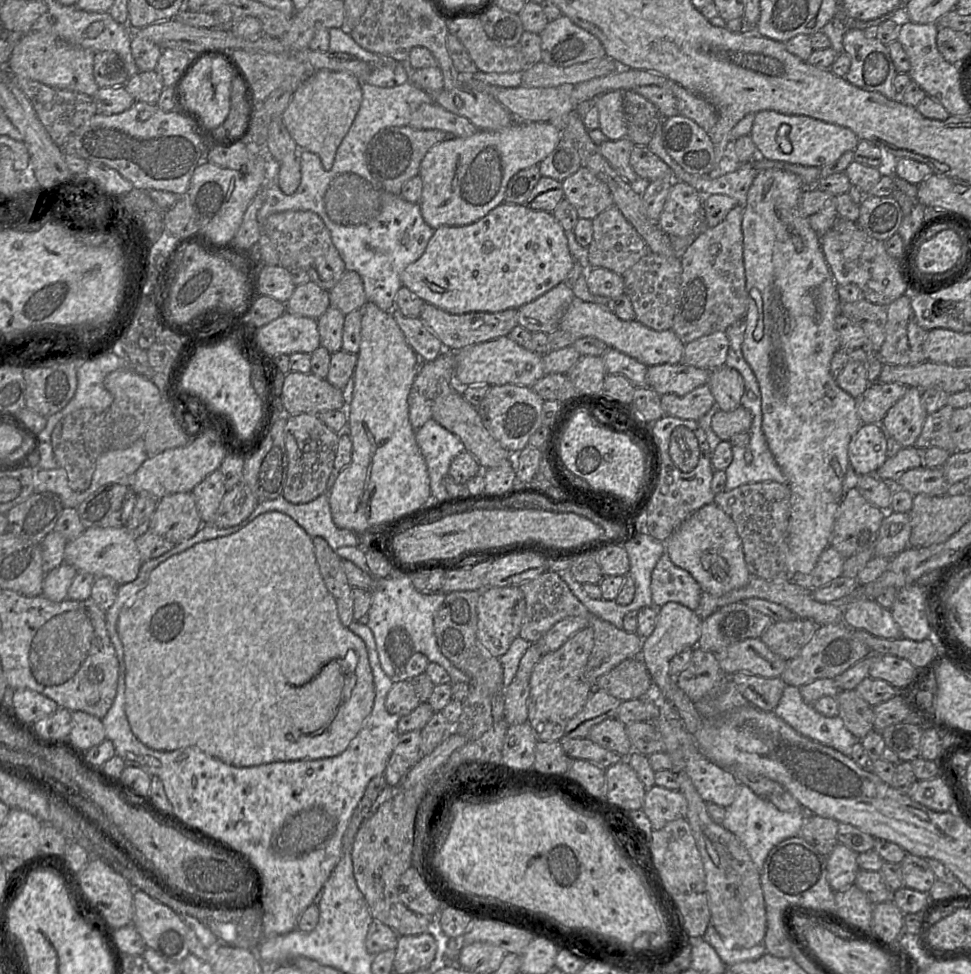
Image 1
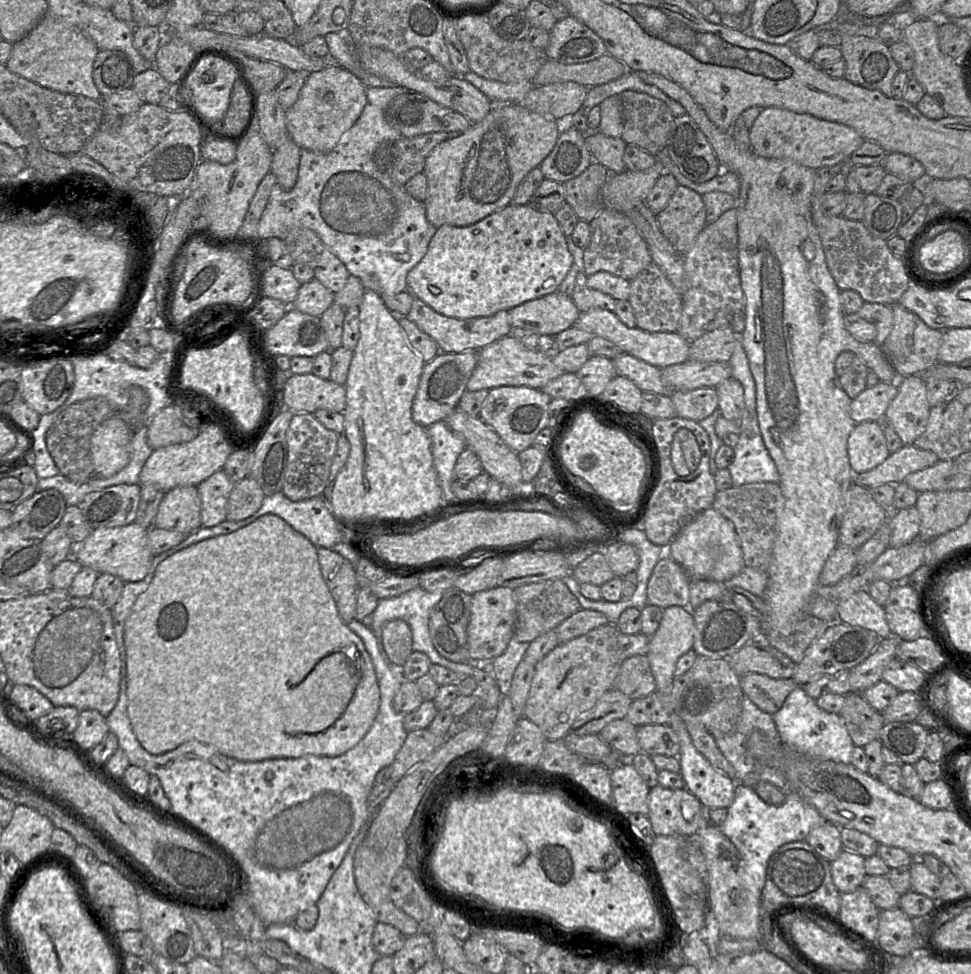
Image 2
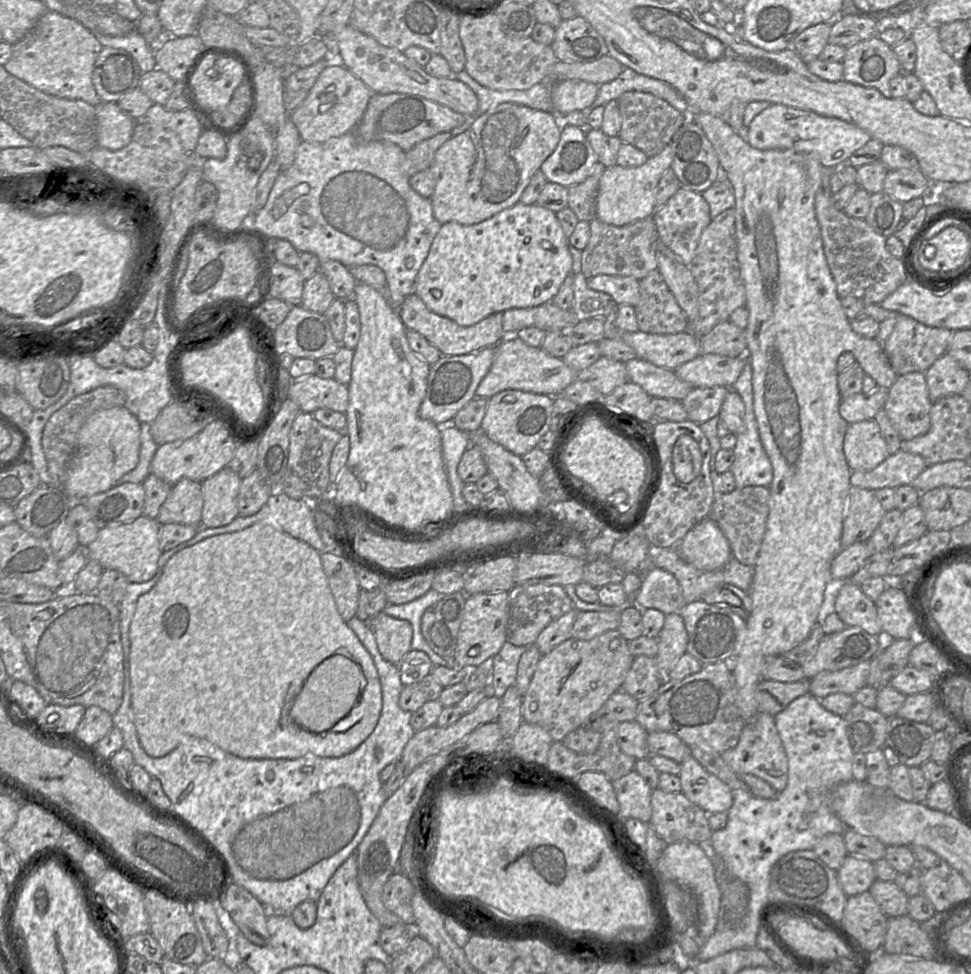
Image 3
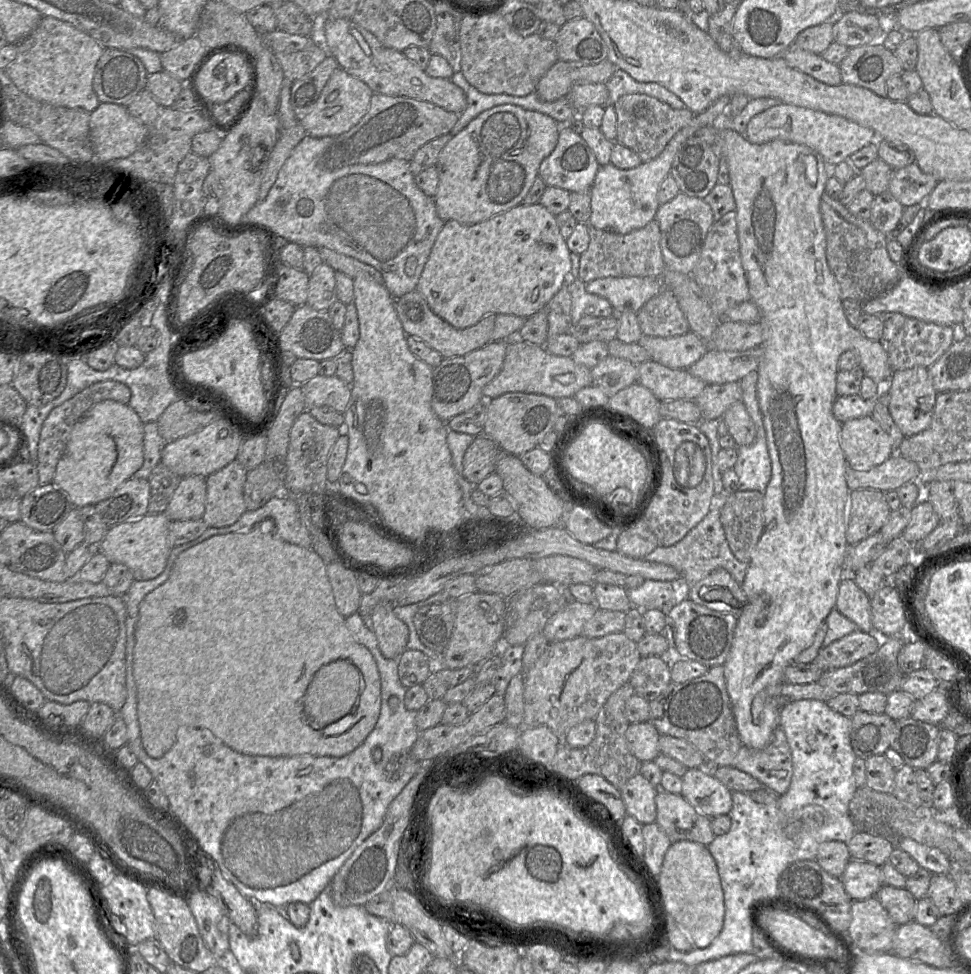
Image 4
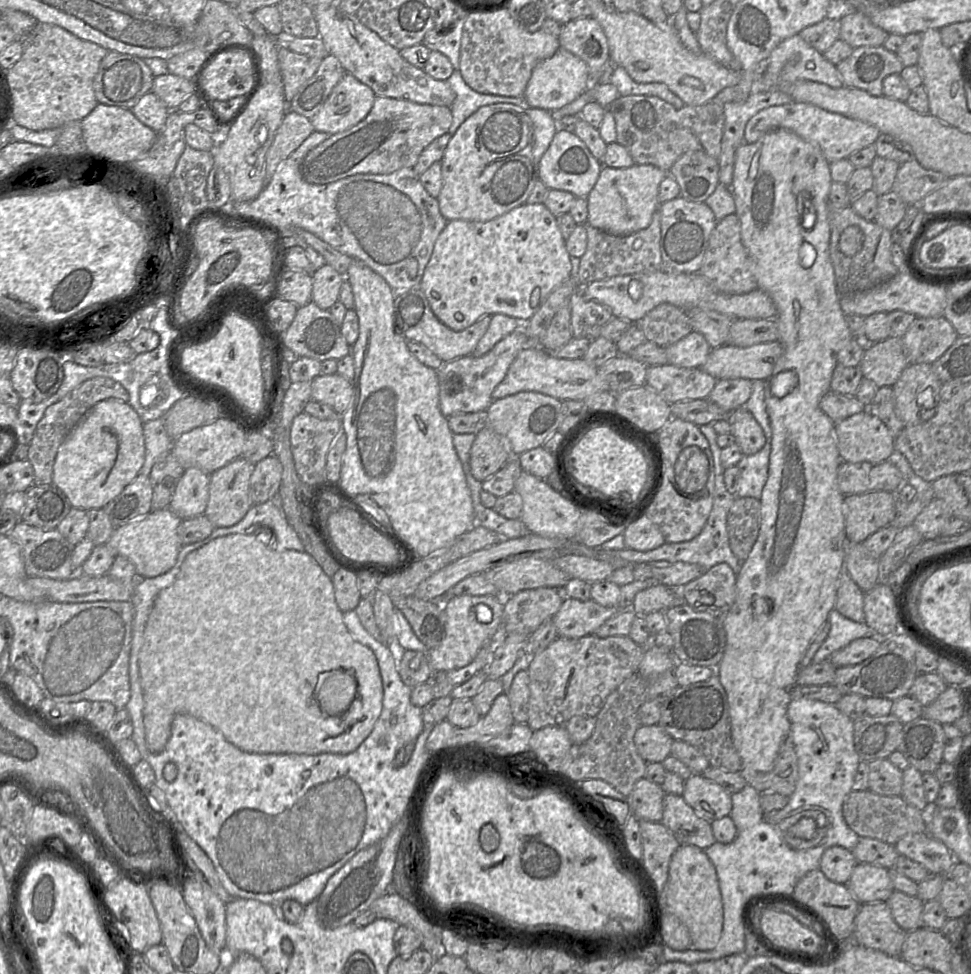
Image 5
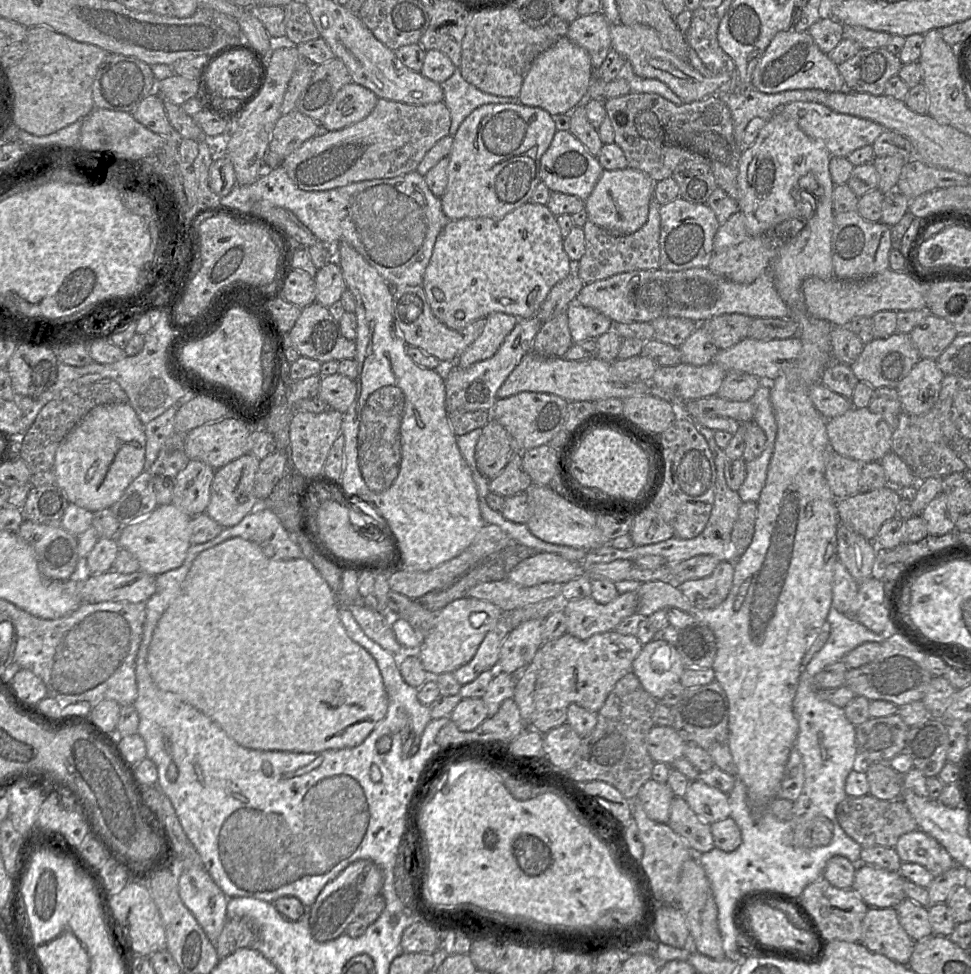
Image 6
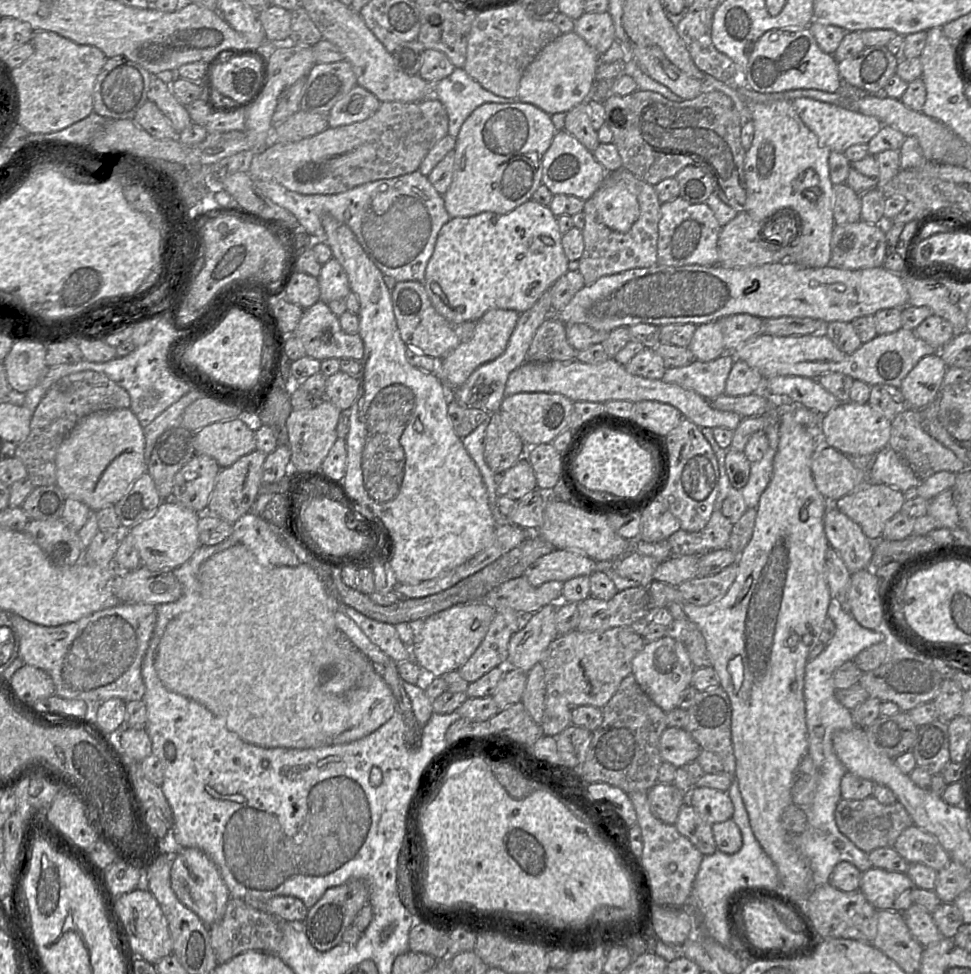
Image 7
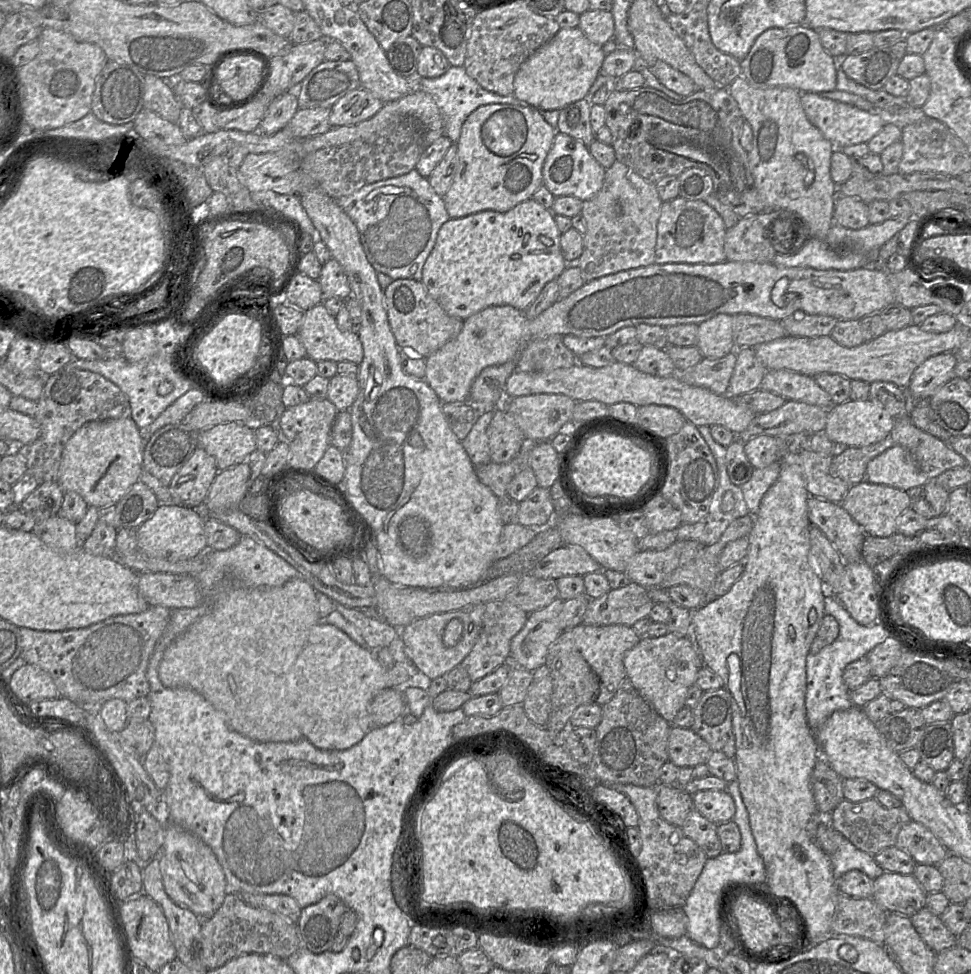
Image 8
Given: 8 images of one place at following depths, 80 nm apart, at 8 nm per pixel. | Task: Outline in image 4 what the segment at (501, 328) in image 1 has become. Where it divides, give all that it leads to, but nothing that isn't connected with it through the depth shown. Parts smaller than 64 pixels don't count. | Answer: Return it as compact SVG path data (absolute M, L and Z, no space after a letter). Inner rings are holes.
M417 290L397 298L395 308L406 335L422 339L443 358L463 356L485 346L491 341L496 319L496 315L486 315L471 327L455 328L431 310L425 297Z

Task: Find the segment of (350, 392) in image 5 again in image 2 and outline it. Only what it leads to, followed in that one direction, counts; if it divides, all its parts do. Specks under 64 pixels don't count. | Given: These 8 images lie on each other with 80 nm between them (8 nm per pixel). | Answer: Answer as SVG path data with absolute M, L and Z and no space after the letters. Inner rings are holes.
M313 373L289 374L284 387L284 404L292 412L314 413L325 409L343 413L346 390L344 385Z

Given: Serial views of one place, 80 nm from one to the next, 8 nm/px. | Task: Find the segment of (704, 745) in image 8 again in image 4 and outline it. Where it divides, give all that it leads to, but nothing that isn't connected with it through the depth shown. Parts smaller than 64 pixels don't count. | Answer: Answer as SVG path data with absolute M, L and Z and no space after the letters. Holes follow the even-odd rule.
M649 721L629 724L625 736L630 752L641 762L653 761L660 755L660 733Z

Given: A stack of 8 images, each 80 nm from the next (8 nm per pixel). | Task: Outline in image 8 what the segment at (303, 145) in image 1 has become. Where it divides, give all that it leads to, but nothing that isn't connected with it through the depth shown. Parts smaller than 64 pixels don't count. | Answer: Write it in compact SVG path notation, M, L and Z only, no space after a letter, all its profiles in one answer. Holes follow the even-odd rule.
M359 87L338 100L331 108L330 125L355 125L376 115L384 103L367 90Z

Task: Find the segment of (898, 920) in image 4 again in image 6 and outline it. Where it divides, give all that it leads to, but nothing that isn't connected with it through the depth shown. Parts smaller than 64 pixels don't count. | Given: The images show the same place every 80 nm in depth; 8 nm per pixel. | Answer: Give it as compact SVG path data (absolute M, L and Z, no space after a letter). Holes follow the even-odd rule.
M906 897L895 909L900 924L913 941L917 942L933 934L927 907L920 906Z

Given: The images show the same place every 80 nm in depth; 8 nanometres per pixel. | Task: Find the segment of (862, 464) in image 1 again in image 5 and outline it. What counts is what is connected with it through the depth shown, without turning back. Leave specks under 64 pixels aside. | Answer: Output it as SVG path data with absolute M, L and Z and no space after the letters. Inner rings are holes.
M868 409L836 422L834 435L842 461L849 463L868 462L871 464L889 461L903 475L903 483L908 480L916 480L916 476L907 459L894 449L894 437L887 426L878 417L872 415Z

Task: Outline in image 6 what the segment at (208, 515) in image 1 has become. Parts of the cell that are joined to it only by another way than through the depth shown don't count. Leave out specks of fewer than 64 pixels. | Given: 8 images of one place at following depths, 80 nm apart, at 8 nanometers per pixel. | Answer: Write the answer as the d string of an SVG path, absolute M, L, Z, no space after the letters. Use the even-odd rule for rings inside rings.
M246 453L215 470L210 501L205 512L223 528L238 524L259 506L254 492L254 479L260 461L253 455Z

